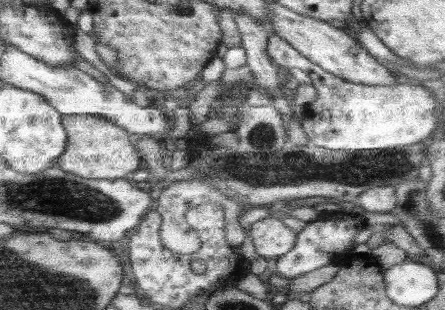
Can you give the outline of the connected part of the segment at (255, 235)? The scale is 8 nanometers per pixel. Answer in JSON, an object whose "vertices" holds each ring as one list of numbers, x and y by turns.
{"vertices":[[277,217,261,219,251,227,251,241,258,256,278,258,291,251,297,234]]}

